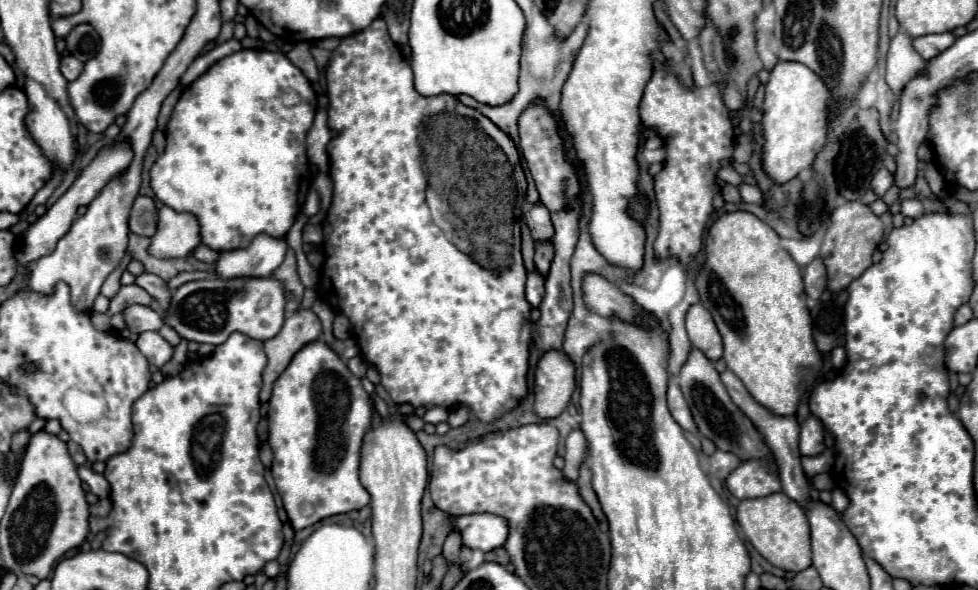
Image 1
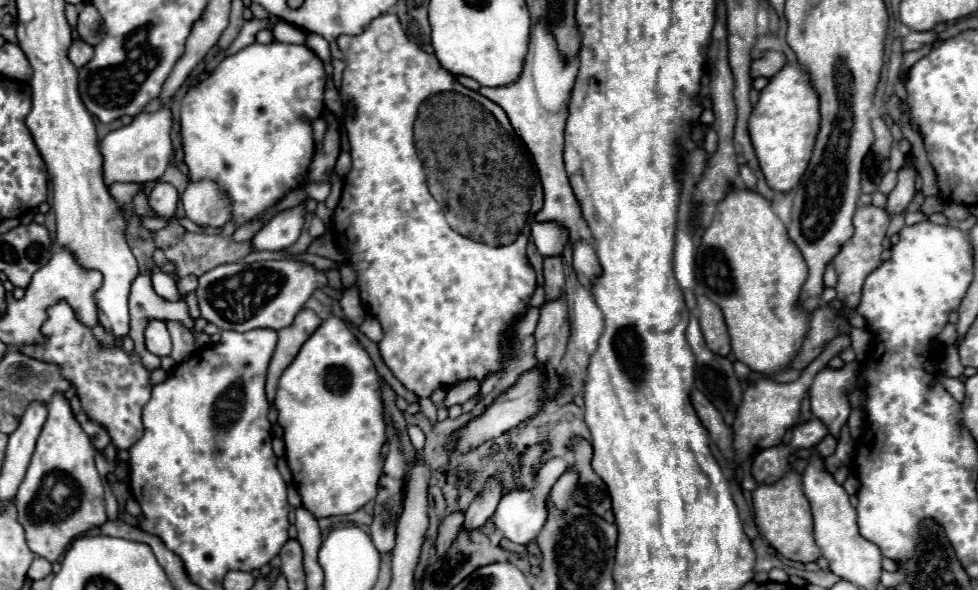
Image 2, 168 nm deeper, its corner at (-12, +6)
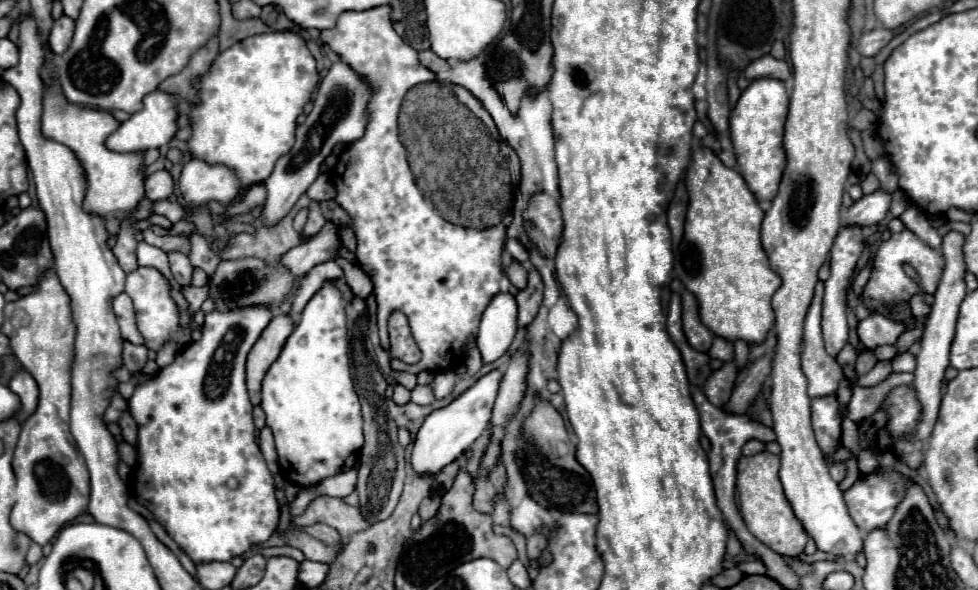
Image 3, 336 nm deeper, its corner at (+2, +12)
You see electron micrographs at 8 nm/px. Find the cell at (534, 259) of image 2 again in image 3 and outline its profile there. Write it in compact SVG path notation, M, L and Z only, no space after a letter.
M510 262L510 266L506 266L506 276L518 290L526 288L526 270L518 262Z

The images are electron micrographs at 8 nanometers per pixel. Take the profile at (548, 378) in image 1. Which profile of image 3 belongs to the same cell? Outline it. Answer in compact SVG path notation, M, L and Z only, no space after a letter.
M492 370L490 374L482 376L474 386L470 386L468 390L464 390L458 398L454 398L448 406L444 406L442 410L438 410L440 414L444 414L444 424L450 426L442 426L442 430L436 434L432 434L432 424L426 418L424 424L420 426L416 438L414 438L414 448L412 448L412 470L418 476L434 476L438 474L446 464L454 462L460 454L464 454L472 442L488 428L490 416L492 416L492 404L498 392L498 384L500 384L502 372Z

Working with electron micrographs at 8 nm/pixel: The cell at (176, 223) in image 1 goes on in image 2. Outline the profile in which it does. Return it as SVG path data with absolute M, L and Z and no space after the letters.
M190 182L180 200L186 218L202 228L222 228L230 220L230 200L214 182Z

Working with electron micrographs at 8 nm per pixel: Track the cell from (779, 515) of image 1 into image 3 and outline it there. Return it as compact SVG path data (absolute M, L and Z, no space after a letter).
M760 452L754 456L742 456L738 462L738 478L736 488L740 496L740 514L748 526L748 530L768 548L778 552L780 556L800 556L804 552L808 534L802 528L802 522L794 516L786 494L782 492L782 482L778 478L780 458L770 452Z

